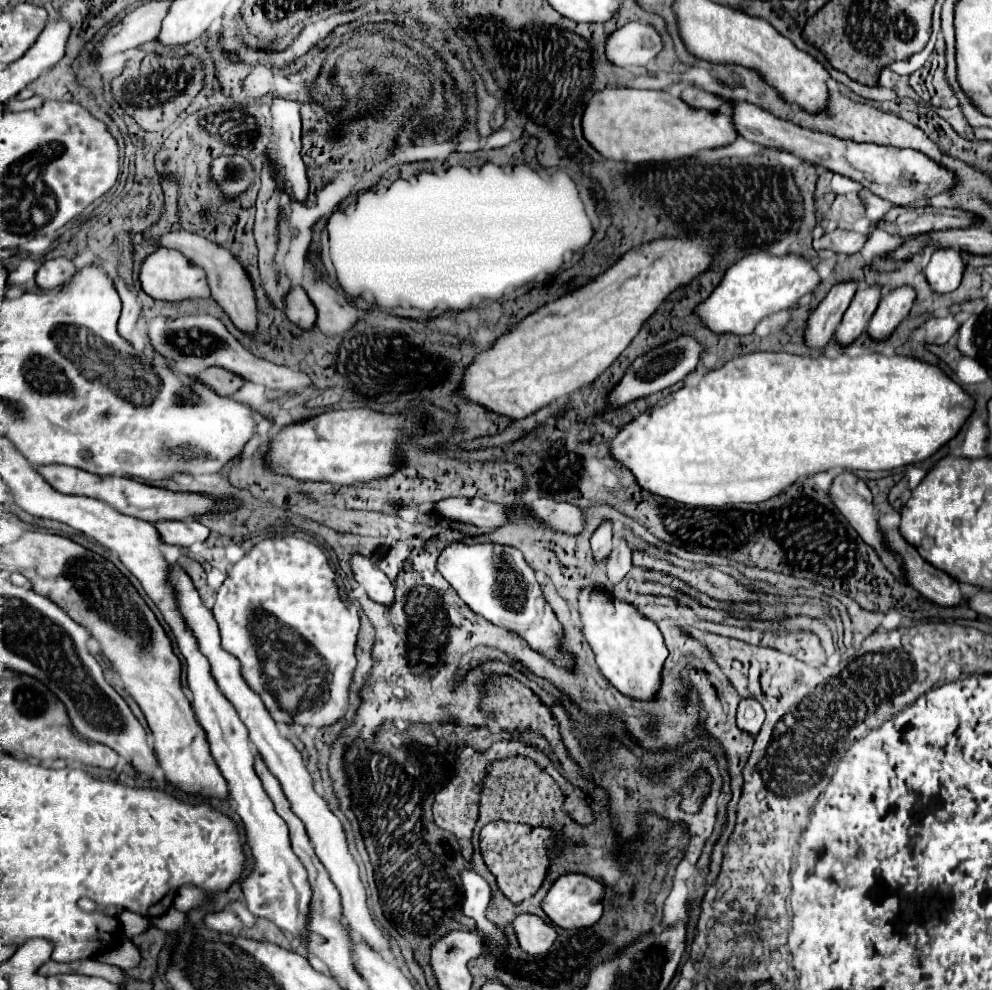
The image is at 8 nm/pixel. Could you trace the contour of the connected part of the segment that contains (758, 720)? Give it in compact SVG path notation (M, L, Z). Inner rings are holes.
M742 700L738 704L738 714L736 714L736 724L748 732L750 736L756 736L760 732L760 726L764 722L764 710L756 700Z

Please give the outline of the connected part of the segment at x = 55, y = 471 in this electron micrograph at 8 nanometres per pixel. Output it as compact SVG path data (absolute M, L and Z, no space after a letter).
M48 464L48 466L34 466L34 470L58 492L62 494L78 494L78 496L90 496L96 500L104 500L112 508L116 508L120 514L136 516L148 522L158 520L184 520L184 518L198 518L204 514L224 514L234 512L242 506L240 498L236 496L212 496L206 492L172 492L166 488L150 486L144 482L138 482L128 476L96 476L80 468L64 466L64 464Z

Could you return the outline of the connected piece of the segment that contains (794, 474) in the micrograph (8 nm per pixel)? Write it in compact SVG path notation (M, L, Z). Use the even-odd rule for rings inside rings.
M754 352L754 354L732 358L722 368L710 370L696 386L684 386L668 394L666 398L650 406L646 412L638 414L634 420L624 424L618 430L618 434L610 440L610 458L620 462L624 468L628 468L642 490L666 500L680 502L684 506L722 508L728 504L730 506L760 504L764 500L770 500L772 496L778 496L784 488L788 488L788 484L794 484L804 476L814 476L816 472L894 470L906 464L922 462L958 434L960 426L970 416L972 408L974 408L974 400L956 382L952 382L940 368L932 364L924 364L914 358L906 358L906 356L888 358L884 354L862 354L854 358L848 354L840 354L836 358L828 358L828 356L796 356L786 352Z

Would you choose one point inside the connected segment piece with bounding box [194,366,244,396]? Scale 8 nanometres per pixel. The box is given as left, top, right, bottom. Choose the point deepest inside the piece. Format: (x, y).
(220, 380)

